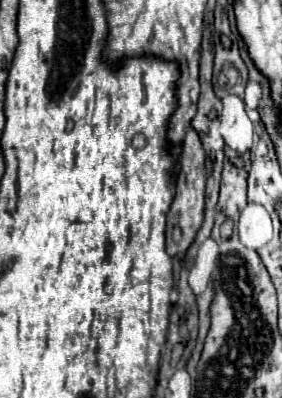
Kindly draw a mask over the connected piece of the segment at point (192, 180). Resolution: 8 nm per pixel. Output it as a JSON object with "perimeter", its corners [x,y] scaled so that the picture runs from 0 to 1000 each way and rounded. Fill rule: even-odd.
{"perimeter":[[[674,319],[645,354],[645,410],[638,410],[638,440],[631,440],[631,460],[624,460],[624,495],[610,505],[610,520],[596,535],[596,565],[589,565],[589,631],[603,646],[652,646],[652,636],[681,616],[702,575],[716,570],[723,475],[730,475],[730,379],[709,359],[702,334]]]}

